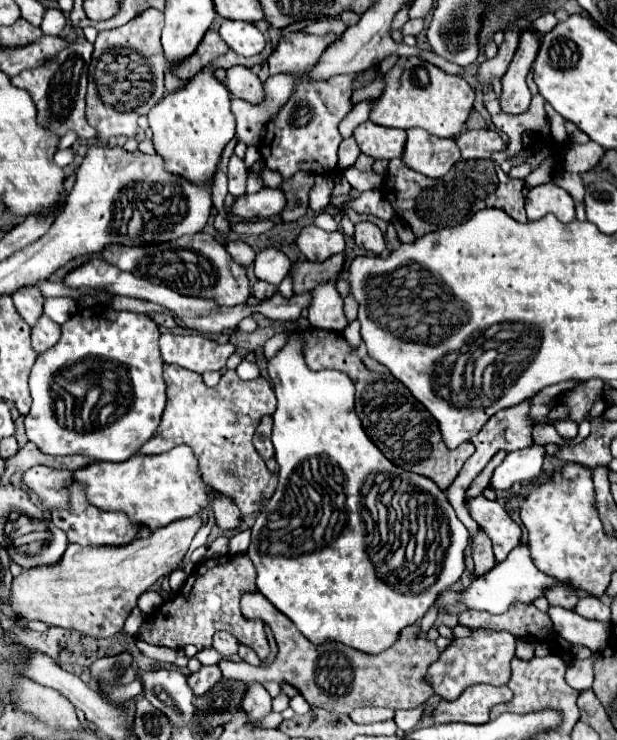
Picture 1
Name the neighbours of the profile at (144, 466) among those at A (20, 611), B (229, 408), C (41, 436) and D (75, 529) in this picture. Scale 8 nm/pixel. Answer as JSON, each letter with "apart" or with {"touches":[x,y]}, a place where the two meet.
{"A":{"touches":[176,520]},"B":{"touches":[194,456]},"C":{"touches":[117,462]},"D":{"touches":[106,510]}}

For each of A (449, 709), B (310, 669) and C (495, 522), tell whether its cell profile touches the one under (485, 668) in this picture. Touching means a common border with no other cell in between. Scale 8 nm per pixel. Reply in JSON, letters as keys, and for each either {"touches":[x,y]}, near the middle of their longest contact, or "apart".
{"A":{"touches":[471,686]},"B":{"touches":[426,673]},"C":"apart"}

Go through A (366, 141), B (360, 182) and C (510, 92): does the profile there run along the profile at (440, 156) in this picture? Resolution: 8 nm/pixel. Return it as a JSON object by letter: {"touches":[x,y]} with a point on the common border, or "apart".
{"A":{"touches":[404,145]},"B":"apart","C":"apart"}

